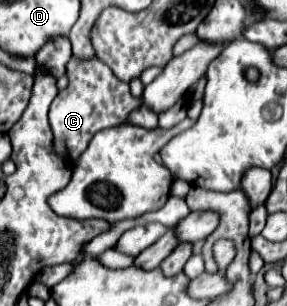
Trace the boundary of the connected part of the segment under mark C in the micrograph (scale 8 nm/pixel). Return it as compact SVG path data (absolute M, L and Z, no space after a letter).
M70 59L66 75L70 79L68 87L58 93L50 107L50 127L54 133L52 145L56 155L76 161L94 133L106 127L128 125L130 113L142 107L142 97L134 97L128 83L116 79L112 69L98 59L90 59L90 63L76 63L76 59Z

